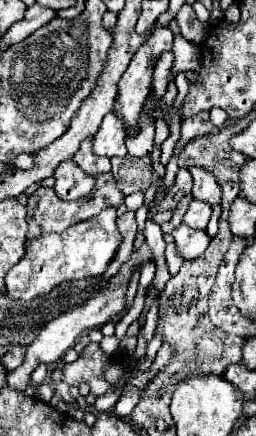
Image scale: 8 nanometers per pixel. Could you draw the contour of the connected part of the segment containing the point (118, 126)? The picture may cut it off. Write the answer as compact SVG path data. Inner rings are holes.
M112 112L104 116L98 132L94 134L94 146L92 150L98 156L126 156L126 132L124 132L124 124L122 120L118 120L118 116L114 116Z

